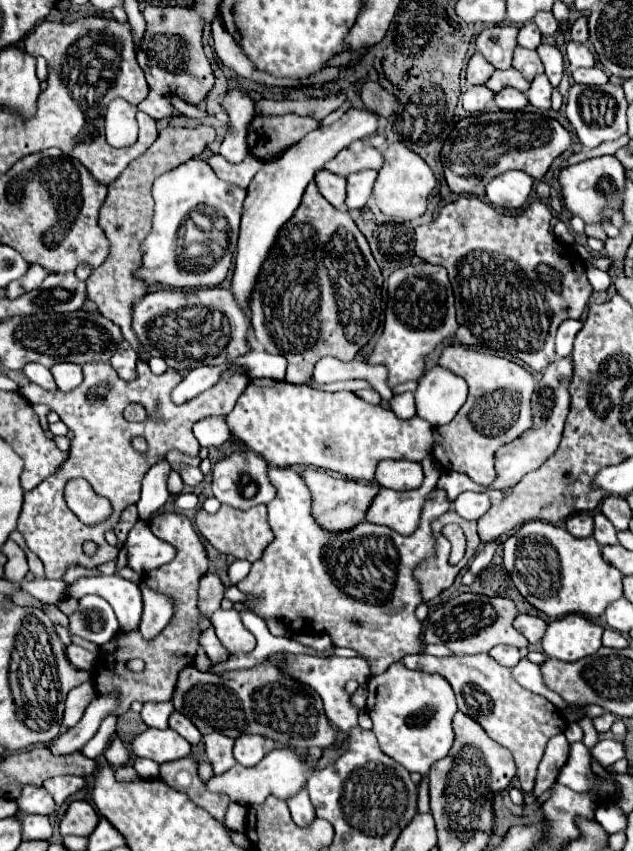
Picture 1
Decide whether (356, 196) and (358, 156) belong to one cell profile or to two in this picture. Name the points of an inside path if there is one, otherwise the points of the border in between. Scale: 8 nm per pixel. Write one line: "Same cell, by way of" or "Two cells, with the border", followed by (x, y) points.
Two cells, with the border (346, 178), (349, 175), (351, 175), (351, 173), (357, 173), (357, 171), (364, 171), (367, 169), (372, 169), (378, 172)

